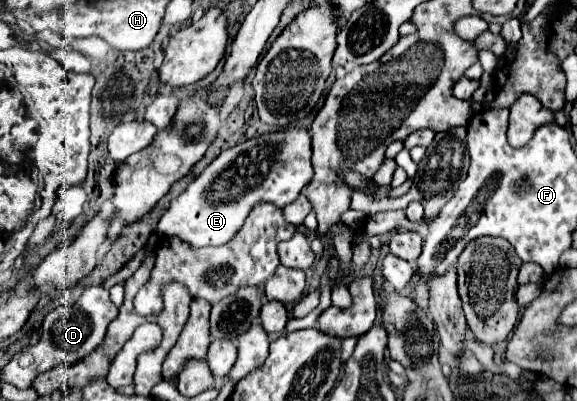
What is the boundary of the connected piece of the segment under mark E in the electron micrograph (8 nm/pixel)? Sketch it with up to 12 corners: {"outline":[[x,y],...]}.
{"outline":[[288,126],[224,150],[156,234],[226,244],[256,202],[312,180],[312,138]]}

